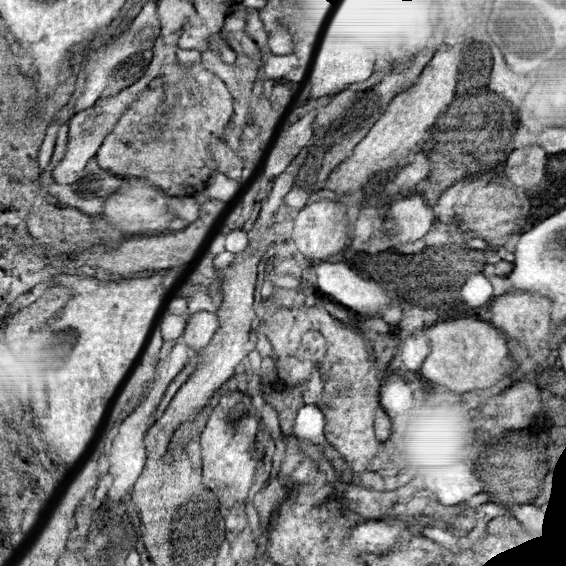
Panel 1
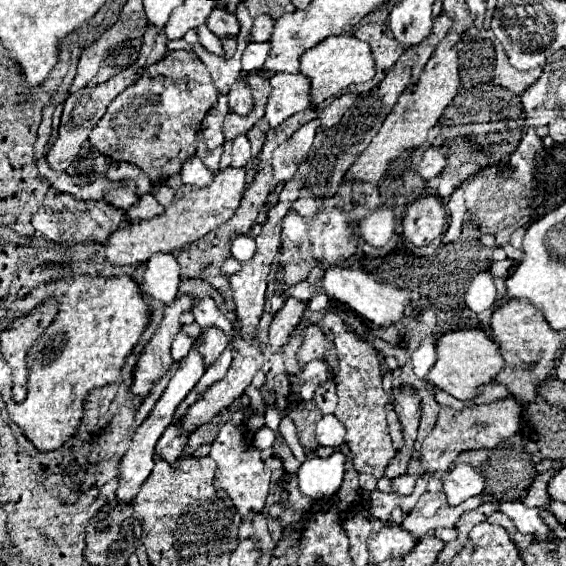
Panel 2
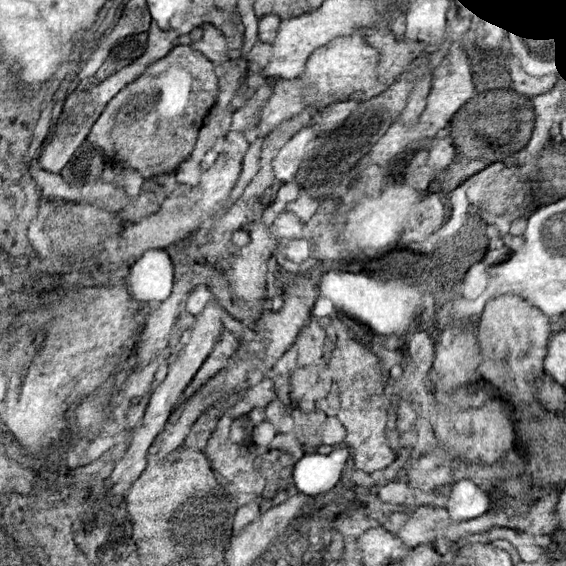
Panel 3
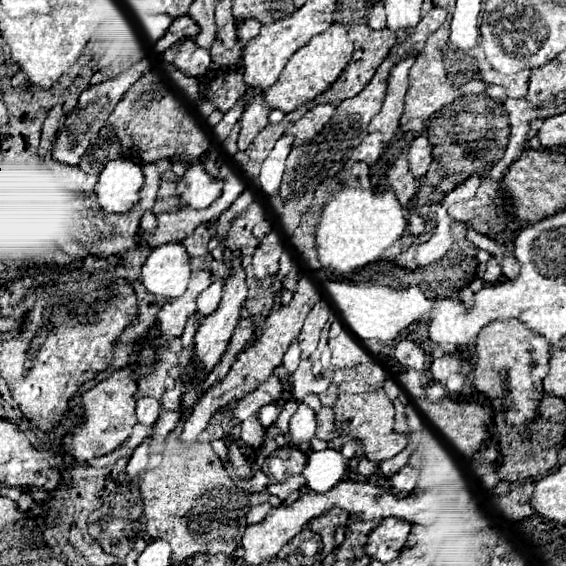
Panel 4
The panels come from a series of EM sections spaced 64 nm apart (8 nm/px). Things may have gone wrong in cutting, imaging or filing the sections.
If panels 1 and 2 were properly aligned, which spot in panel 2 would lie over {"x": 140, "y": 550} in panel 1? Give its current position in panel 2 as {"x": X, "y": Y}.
{"x": 141, "y": 557}

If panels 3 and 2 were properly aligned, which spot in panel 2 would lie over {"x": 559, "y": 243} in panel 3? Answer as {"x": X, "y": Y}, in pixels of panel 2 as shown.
{"x": 562, "y": 256}

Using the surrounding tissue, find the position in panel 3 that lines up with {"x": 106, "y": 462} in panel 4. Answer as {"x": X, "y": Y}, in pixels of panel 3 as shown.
{"x": 91, "y": 470}

